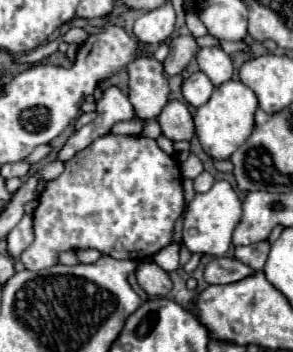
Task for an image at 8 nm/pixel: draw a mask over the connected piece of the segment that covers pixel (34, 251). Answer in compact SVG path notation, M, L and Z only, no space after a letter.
M109 132L91 142L85 150L77 152L69 162L65 162L61 176L45 184L33 212L35 240L21 254L21 262L27 270L43 270L55 266L59 262L59 254L65 250L89 248L95 248L117 260L143 260L171 244L173 226L183 212L183 204L181 170L175 158L165 154L153 138Z

